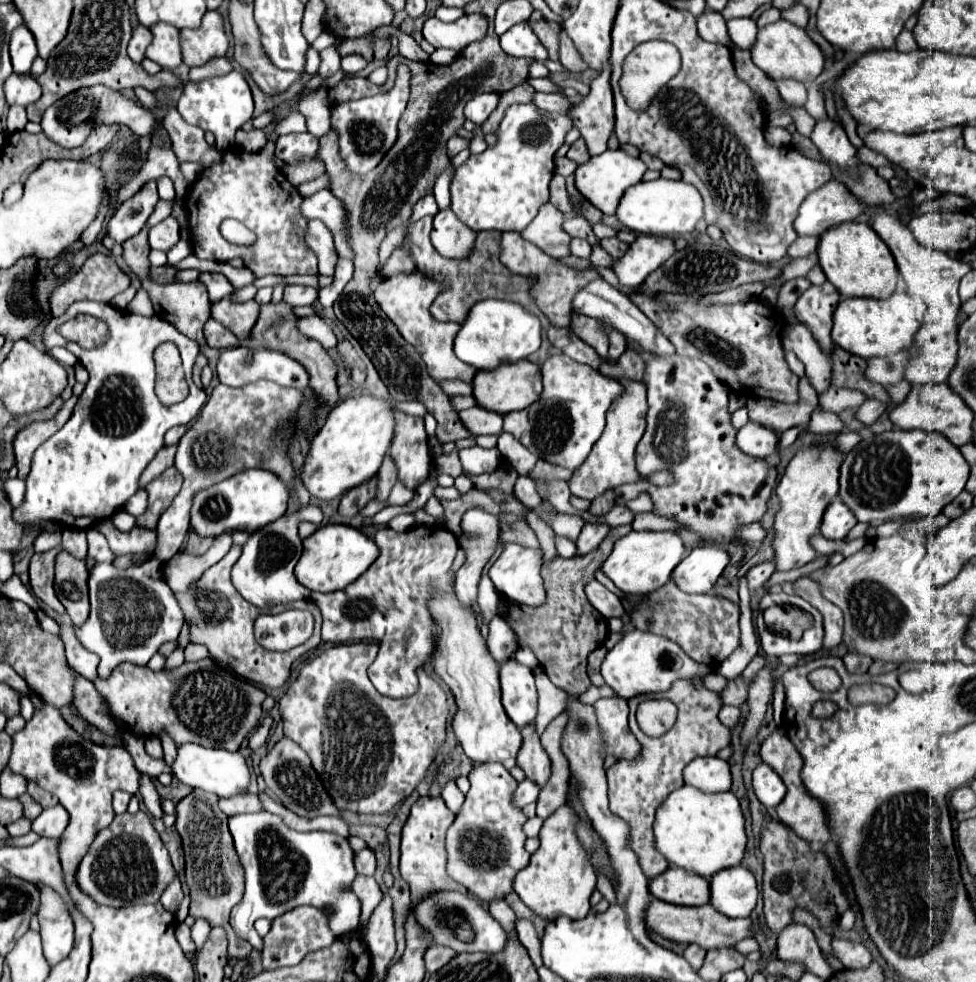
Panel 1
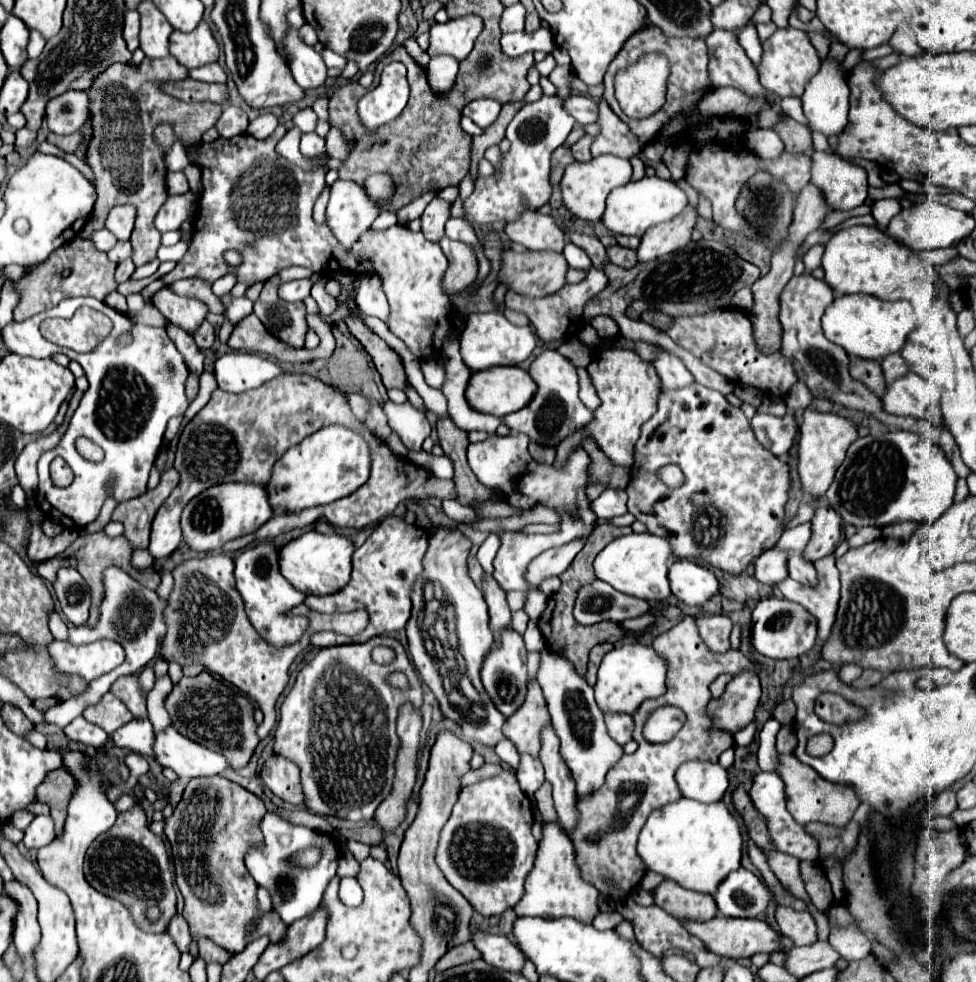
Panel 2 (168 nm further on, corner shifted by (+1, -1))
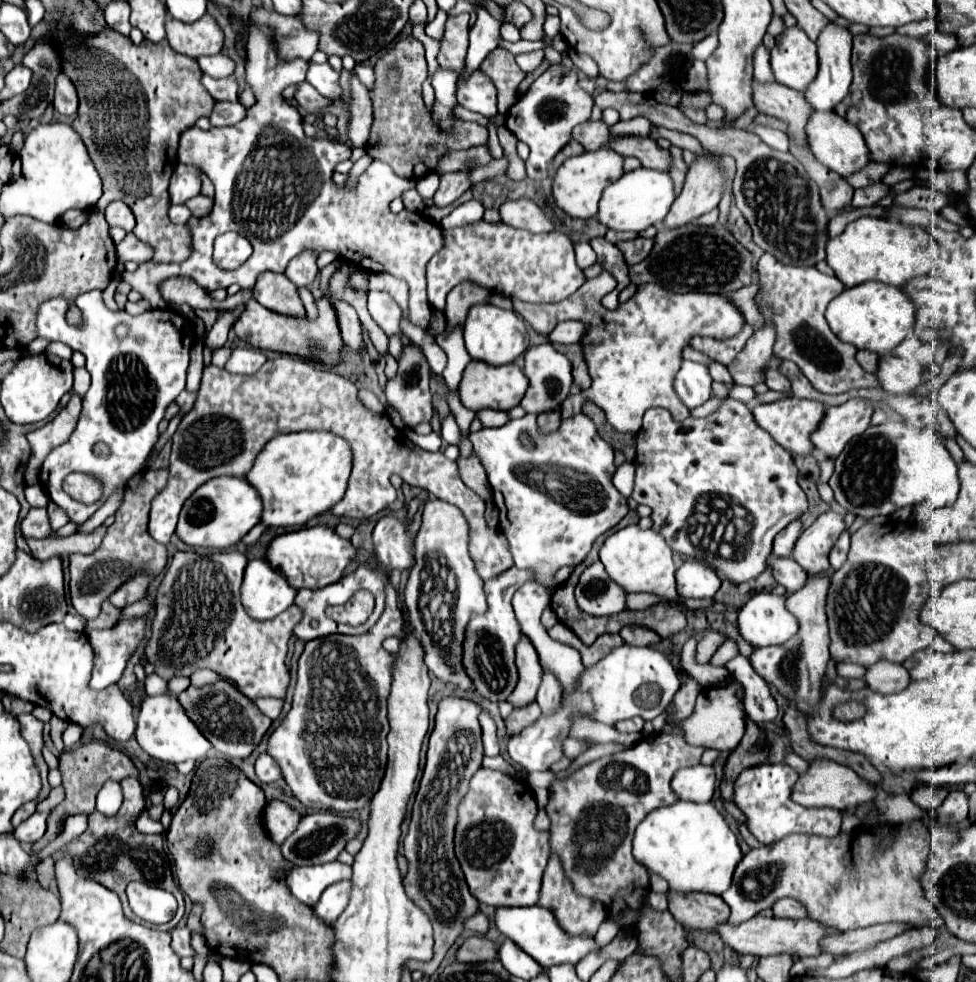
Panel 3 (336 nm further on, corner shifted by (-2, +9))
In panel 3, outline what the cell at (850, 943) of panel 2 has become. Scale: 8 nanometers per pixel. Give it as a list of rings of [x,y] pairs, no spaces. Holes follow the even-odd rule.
[[[916,820],[916,822],[910,822],[910,824],[902,824],[902,826],[900,826],[900,832],[898,832],[896,838],[894,838],[894,842],[892,842],[888,848],[880,850],[880,852],[874,852],[874,842],[872,842],[874,836],[872,836],[870,832],[862,832],[862,830],[856,830],[856,832],[852,832],[852,834],[838,834],[836,838],[802,836],[802,834],[794,834],[794,836],[792,836],[792,834],[790,834],[790,836],[786,836],[784,840],[774,842],[774,844],[770,844],[770,846],[764,846],[764,848],[758,848],[758,850],[750,850],[750,852],[738,862],[738,866],[736,866],[736,870],[734,870],[732,886],[722,894],[722,900],[724,900],[724,902],[730,906],[730,910],[732,910],[728,922],[730,922],[730,924],[740,924],[740,922],[744,922],[744,920],[756,916],[758,912],[762,912],[762,910],[766,910],[766,908],[772,908],[772,904],[774,904],[776,900],[780,900],[780,898],[784,898],[784,896],[790,896],[790,898],[796,898],[798,902],[802,902],[802,904],[806,906],[808,916],[810,916],[812,920],[816,920],[816,922],[820,922],[820,924],[824,924],[824,926],[828,926],[828,928],[842,930],[842,932],[854,930],[854,928],[866,928],[866,926],[882,924],[882,922],[906,922],[906,924],[912,924],[912,926],[934,926],[934,928],[938,928],[938,926],[942,926],[942,918],[938,916],[936,908],[924,898],[924,890],[922,890],[922,882],[920,882],[922,872],[926,870],[926,858],[928,858],[928,854],[930,854],[930,846],[928,846],[926,832],[928,832],[928,828],[924,826],[922,820]]]

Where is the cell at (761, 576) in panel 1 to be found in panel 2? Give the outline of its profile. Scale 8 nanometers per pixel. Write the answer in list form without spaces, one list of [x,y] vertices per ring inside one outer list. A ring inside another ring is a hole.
[[[779,548],[767,550],[765,554],[761,554],[755,560],[755,578],[759,582],[775,586],[777,582],[781,582],[783,578],[789,576],[787,558],[789,558],[787,550],[779,550]]]

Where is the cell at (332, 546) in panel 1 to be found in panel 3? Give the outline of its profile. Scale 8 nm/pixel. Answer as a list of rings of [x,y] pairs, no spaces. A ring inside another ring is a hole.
[[[314,526],[314,528],[302,528],[296,532],[282,534],[274,538],[268,546],[266,560],[282,572],[282,576],[296,588],[322,588],[328,584],[334,584],[342,578],[344,570],[354,562],[356,548],[350,544],[350,540],[340,538],[332,528],[326,526]]]

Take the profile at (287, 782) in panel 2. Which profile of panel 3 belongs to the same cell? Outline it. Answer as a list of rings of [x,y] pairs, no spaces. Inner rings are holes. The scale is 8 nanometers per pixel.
[[[260,754],[258,760],[256,760],[256,776],[260,782],[264,784],[270,784],[270,782],[276,782],[282,778],[282,772],[278,768],[278,762],[270,756],[270,754]]]

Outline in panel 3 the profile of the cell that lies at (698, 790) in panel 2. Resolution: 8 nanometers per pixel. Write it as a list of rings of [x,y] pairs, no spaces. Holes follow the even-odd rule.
[[[690,766],[682,768],[672,778],[672,788],[680,800],[710,802],[716,790],[716,772],[712,766]]]

